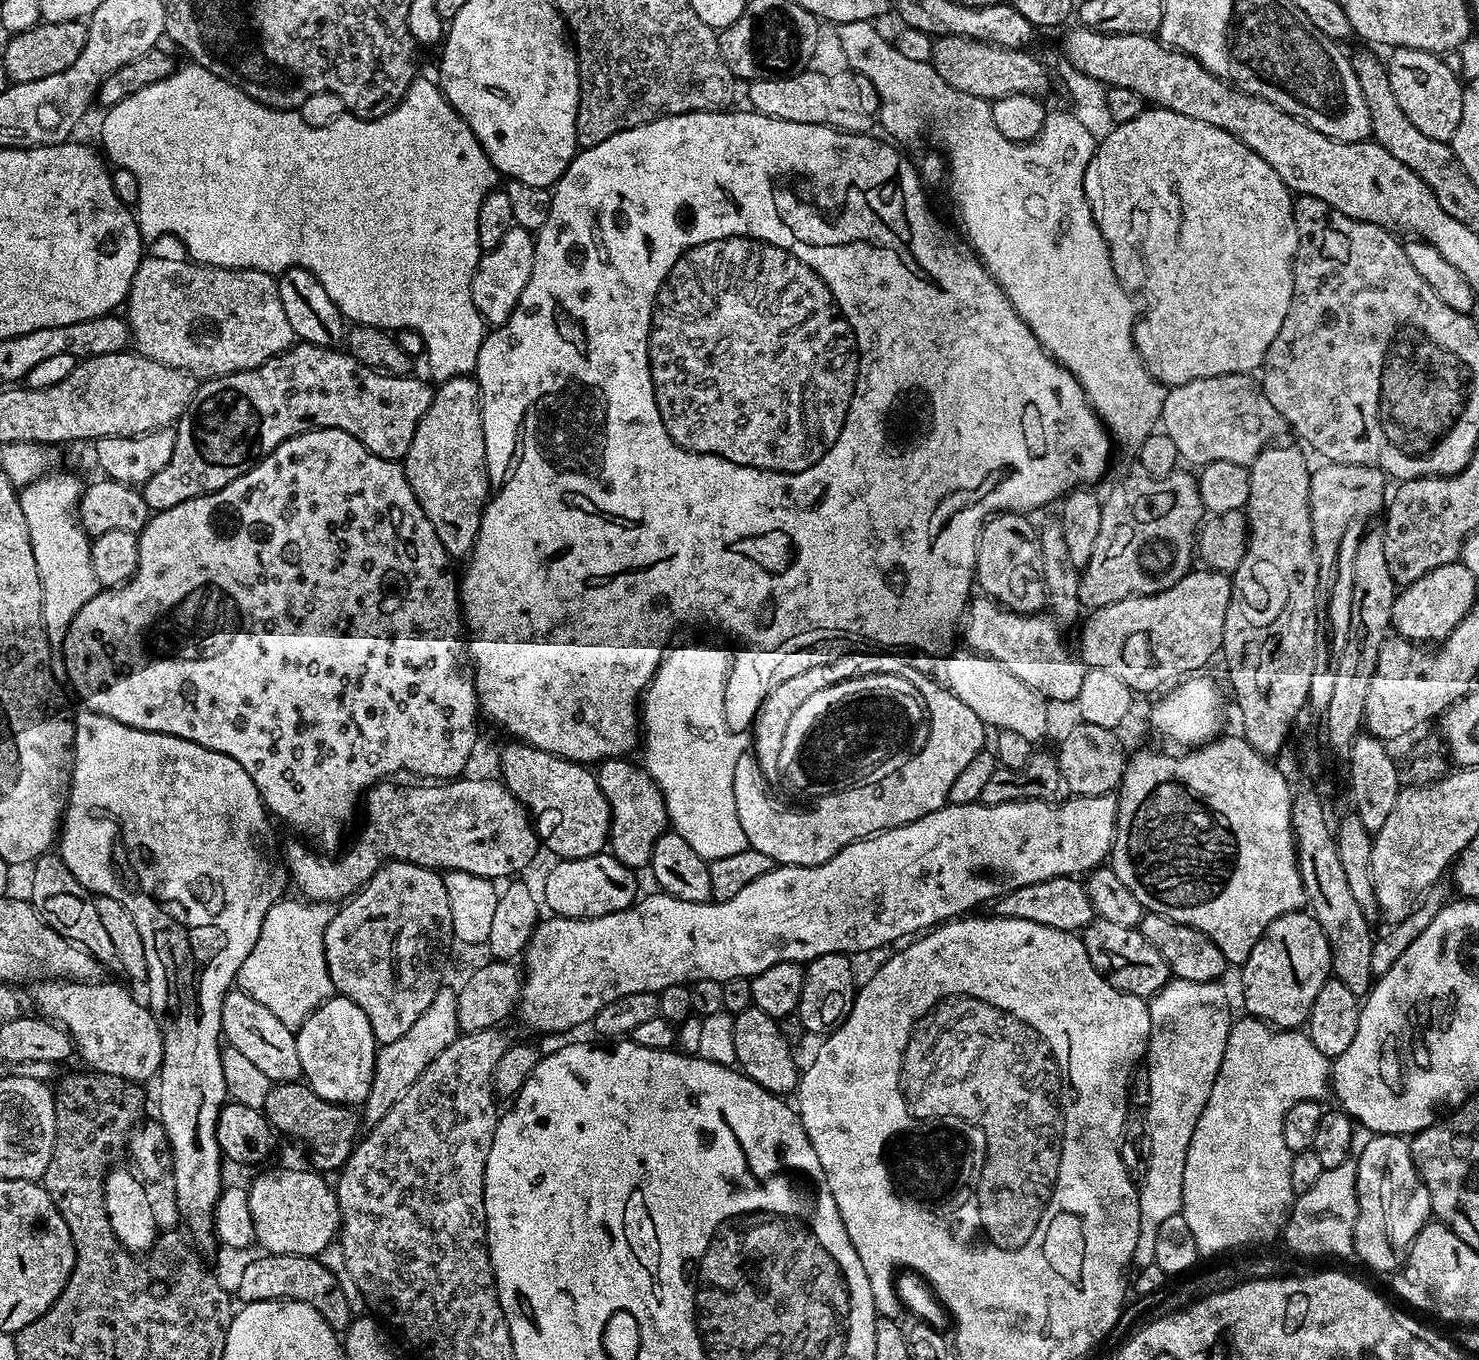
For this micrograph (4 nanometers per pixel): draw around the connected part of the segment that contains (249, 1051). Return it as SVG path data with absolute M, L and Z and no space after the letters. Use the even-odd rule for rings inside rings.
M238 986L229 988L222 998L220 1030L227 1047L238 1050L272 1082L296 1082L301 1079L295 1031L286 1026L286 1022L276 1017L267 1006L262 1006L262 1002L257 1002Z

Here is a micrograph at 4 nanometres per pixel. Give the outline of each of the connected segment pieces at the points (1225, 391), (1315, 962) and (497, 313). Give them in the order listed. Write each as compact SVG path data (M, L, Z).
M1252 374L1194 378L1194 382L1169 387L1160 424L1162 432L1177 447L1179 459L1184 462L1189 460L1195 466L1210 462L1250 466L1262 449L1279 441L1283 437L1280 435L1289 431L1282 414L1278 414L1270 398L1266 398L1263 383Z
M1311 911L1287 912L1278 917L1250 950L1250 958L1242 966L1244 1012L1264 1020L1277 1030L1296 1030L1308 1019L1308 1011L1318 998L1318 990L1332 976L1332 959L1326 934L1318 926Z
M515 227L502 238L502 242L498 242L494 250L481 255L478 266L474 270L470 294L485 325L499 326L508 321L510 314L514 314L518 306L518 298L522 298L522 290L526 290L526 282L530 282L532 277L535 245L533 233Z

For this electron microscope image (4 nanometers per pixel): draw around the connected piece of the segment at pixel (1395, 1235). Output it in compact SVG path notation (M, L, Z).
M1376 1134L1370 1146L1362 1151L1357 1162L1357 1222L1353 1232L1355 1255L1361 1256L1376 1272L1392 1274L1408 1258L1408 1247L1414 1238L1433 1219L1432 1203L1426 1186L1412 1161L1409 1141L1403 1136L1382 1136Z

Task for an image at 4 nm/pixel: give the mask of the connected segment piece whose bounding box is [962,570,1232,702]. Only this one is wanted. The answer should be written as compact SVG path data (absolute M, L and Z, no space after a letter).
M1193 570L1183 576L1170 590L1162 590L1149 596L1131 596L1104 608L1097 608L1091 613L1088 621L1083 621L1084 629L1080 632L1080 660L1075 660L1068 653L1064 640L1060 637L1061 629L1055 619L1048 614L1023 616L1020 612L1012 612L1004 608L997 600L987 598L973 599L966 609L966 619L962 624L962 640L974 653L990 659L996 659L1016 678L1020 678L1026 686L1035 690L1048 702L1054 700L1072 700L1081 695L1084 686L1086 669L1104 668L1113 672L1133 693L1163 693L1180 683L1181 680L1199 673L1212 660L1212 655L1219 653L1224 646L1224 627L1226 626L1226 610L1232 597L1232 577L1223 572L1211 570Z

